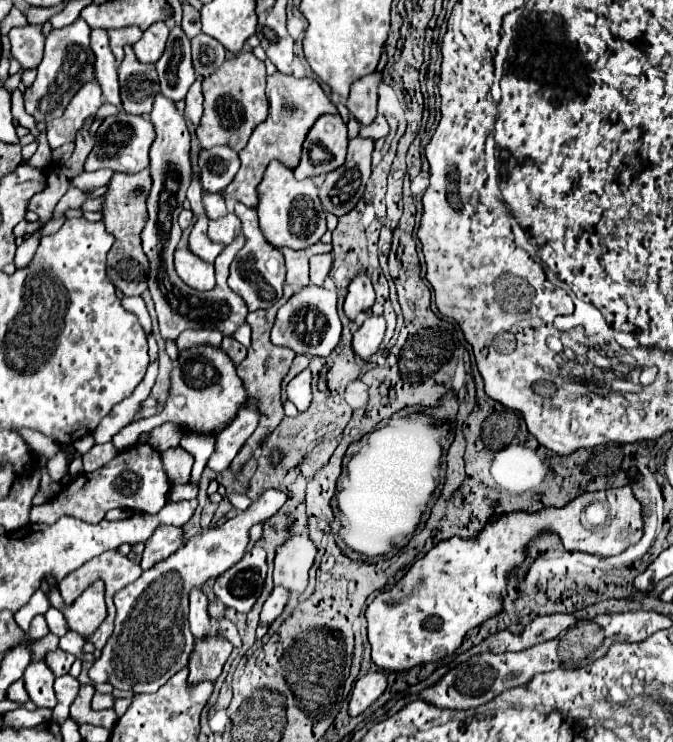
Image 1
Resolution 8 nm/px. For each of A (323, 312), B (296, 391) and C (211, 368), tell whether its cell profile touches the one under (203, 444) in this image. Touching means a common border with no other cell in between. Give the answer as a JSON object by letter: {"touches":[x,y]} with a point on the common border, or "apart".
{"A":"apart","B":"apart","C":{"touches":[200,433]}}

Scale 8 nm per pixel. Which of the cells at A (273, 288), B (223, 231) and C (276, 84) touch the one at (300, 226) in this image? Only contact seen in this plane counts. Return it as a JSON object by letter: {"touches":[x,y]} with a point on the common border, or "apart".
{"A":{"touches":[263,233]},"B":"apart","C":{"touches":[264,172]}}

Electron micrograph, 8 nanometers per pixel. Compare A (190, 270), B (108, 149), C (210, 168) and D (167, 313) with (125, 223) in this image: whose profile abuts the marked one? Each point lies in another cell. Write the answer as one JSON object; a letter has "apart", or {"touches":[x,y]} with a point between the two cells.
{"A":"apart","B":{"touches":[131,172]},"C":"apart","D":{"touches":[144,226]}}

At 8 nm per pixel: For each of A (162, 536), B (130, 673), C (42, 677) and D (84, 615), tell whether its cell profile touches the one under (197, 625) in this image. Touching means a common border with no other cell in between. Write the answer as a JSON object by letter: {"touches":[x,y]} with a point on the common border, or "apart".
{"A":"apart","B":{"touches":[188,612]},"C":"apart","D":"apart"}

